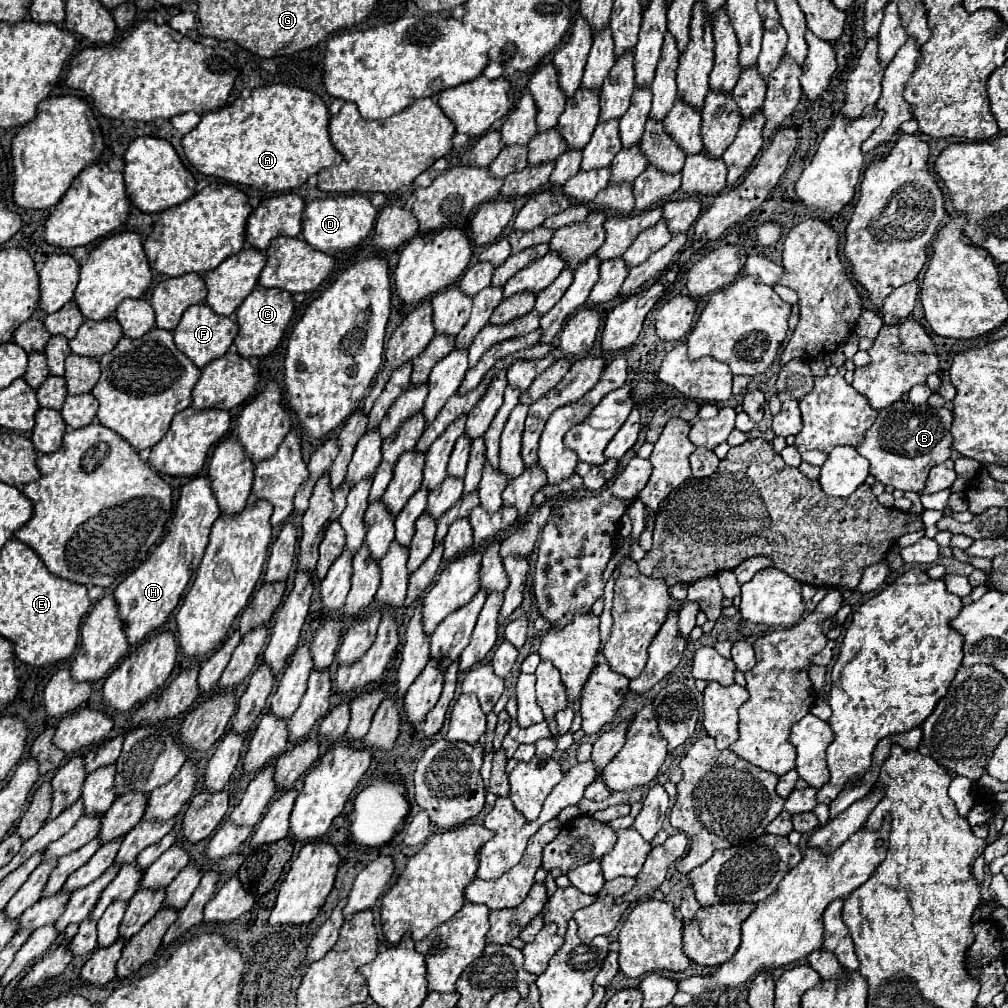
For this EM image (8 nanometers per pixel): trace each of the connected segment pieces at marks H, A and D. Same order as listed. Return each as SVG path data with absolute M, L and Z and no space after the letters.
M195 477L191 479L191 483L185 483L165 539L155 547L153 555L137 571L133 571L113 593L119 619L131 647L145 641L155 629L165 625L167 617L177 607L181 593L193 575L195 561L199 565L203 559L205 547L209 543L209 533L217 517L219 507L209 489L207 477Z
M289 85L255 89L247 99L205 113L201 123L183 137L185 157L197 171L261 191L291 191L311 175L339 165L341 153L329 139L329 109L311 91Z
M363 193L335 195L309 203L303 213L303 239L319 251L345 251L357 247L373 229L379 209Z

